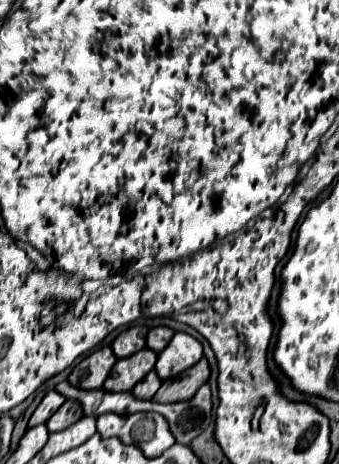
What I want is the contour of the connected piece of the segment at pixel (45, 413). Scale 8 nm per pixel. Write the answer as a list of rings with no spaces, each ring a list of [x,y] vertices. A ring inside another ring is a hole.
[[[50,391],[50,393],[42,399],[42,403],[36,407],[36,411],[32,413],[32,417],[30,417],[30,421],[28,421],[28,427],[36,427],[36,425],[46,423],[46,421],[58,411],[58,407],[60,407],[64,401],[66,401],[66,399],[64,399],[60,393]]]

